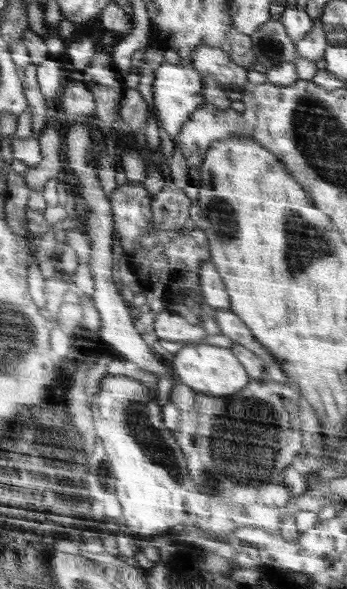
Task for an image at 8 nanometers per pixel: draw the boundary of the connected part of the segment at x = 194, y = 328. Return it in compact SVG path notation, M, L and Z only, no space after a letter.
M169 307L156 316L155 330L159 338L173 342L194 343L207 336L200 323L192 325Z

